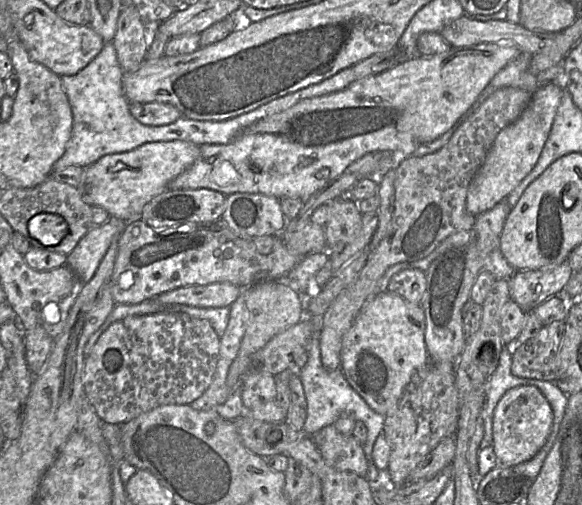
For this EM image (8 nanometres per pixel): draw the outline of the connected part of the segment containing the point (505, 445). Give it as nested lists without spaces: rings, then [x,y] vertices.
[[[534,385],[509,389],[498,401],[493,417],[493,447],[498,466],[514,467],[533,458],[545,444],[552,428],[553,410]]]

